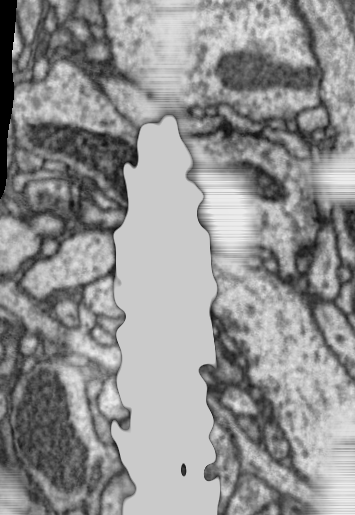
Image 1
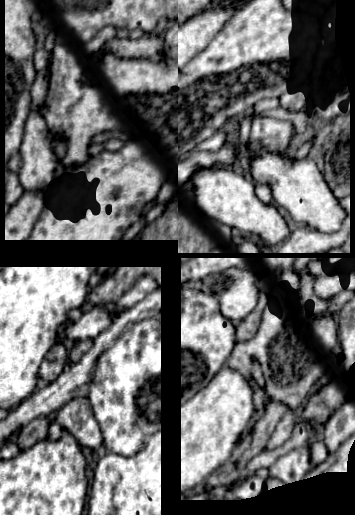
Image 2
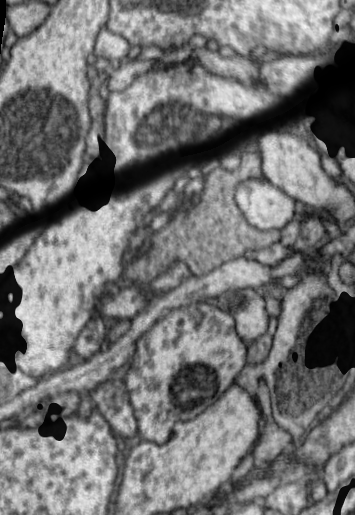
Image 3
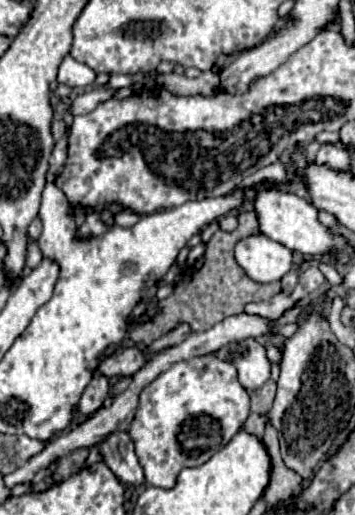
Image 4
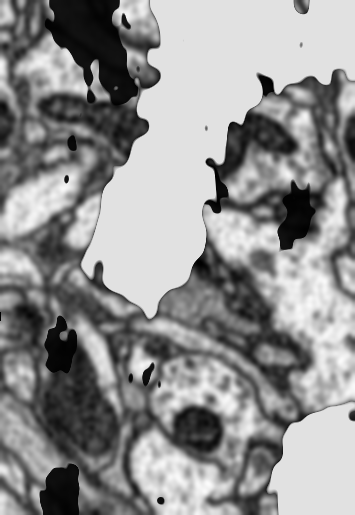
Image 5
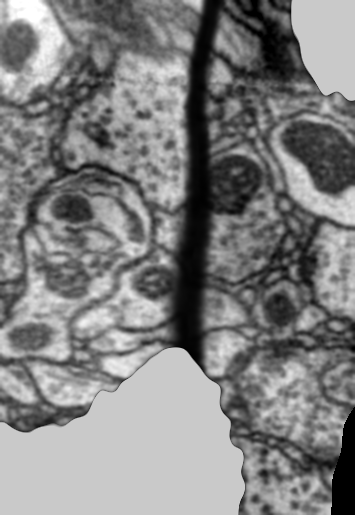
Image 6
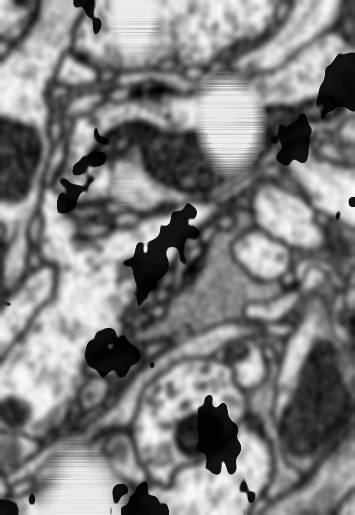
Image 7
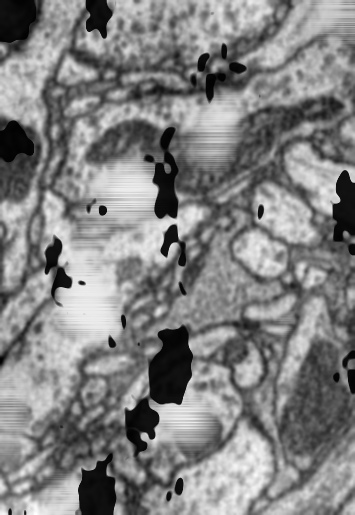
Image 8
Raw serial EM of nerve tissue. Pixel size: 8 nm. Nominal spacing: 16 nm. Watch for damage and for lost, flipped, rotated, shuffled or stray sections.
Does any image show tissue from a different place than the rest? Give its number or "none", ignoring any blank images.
6

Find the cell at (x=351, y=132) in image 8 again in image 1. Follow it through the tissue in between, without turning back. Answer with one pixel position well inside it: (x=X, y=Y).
(x=26, y=162)

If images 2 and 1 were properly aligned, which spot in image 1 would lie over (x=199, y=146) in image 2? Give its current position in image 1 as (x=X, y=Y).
(x=117, y=205)

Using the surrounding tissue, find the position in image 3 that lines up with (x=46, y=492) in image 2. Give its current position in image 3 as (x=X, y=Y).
(x=69, y=470)

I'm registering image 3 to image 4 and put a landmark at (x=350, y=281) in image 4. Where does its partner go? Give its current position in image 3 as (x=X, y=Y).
(x=352, y=238)

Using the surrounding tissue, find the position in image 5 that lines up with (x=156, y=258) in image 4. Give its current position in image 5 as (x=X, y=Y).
(x=234, y=251)

